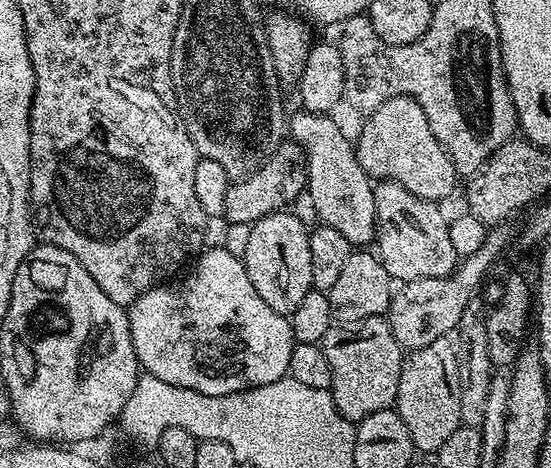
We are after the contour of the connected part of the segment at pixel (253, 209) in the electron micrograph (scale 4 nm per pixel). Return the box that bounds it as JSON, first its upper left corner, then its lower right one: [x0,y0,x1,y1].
[223,141,307,227]

